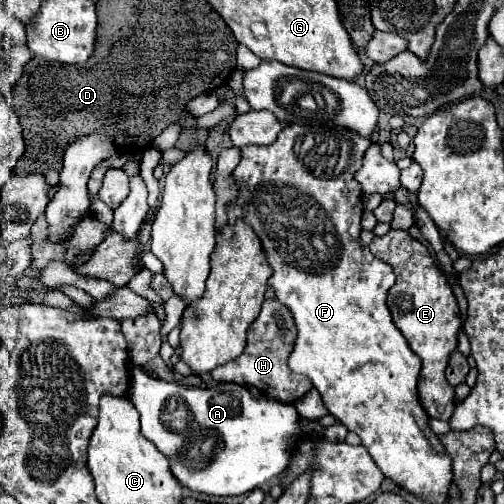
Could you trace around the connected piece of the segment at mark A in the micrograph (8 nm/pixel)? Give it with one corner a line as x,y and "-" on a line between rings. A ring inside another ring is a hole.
137,366
131,370
131,402
139,412
141,434
151,440
161,454
171,462
171,474
181,486
209,496
241,496
269,482
287,468
291,446
287,442
299,434
297,410
293,404
283,404
267,396
253,398
245,386
217,384
213,388
185,388
165,380
153,380

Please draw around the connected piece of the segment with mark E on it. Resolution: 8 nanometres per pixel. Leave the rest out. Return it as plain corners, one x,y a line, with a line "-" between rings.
391,230
385,236
375,236
369,244
369,250
393,266
397,276
395,286
389,290
387,306
391,310
395,326
401,330
409,348
421,358
423,368
419,374
419,396
421,404
427,410
429,418
449,420
455,408
455,390
445,378
445,368
449,364
449,356
457,348
457,336
463,326
459,304
453,296
453,290
447,278
437,268
429,250
415,238
411,238
405,230

